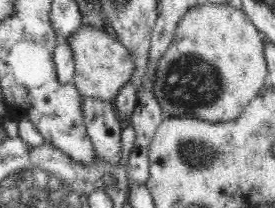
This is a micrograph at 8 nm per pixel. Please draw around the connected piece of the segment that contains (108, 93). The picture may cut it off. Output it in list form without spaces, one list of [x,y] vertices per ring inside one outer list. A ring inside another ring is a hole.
[[[91,25],[81,26],[71,35],[68,45],[74,58],[73,85],[83,97],[113,102],[120,88],[132,80],[132,74],[135,73],[132,54],[109,32],[101,28],[95,29]]]

